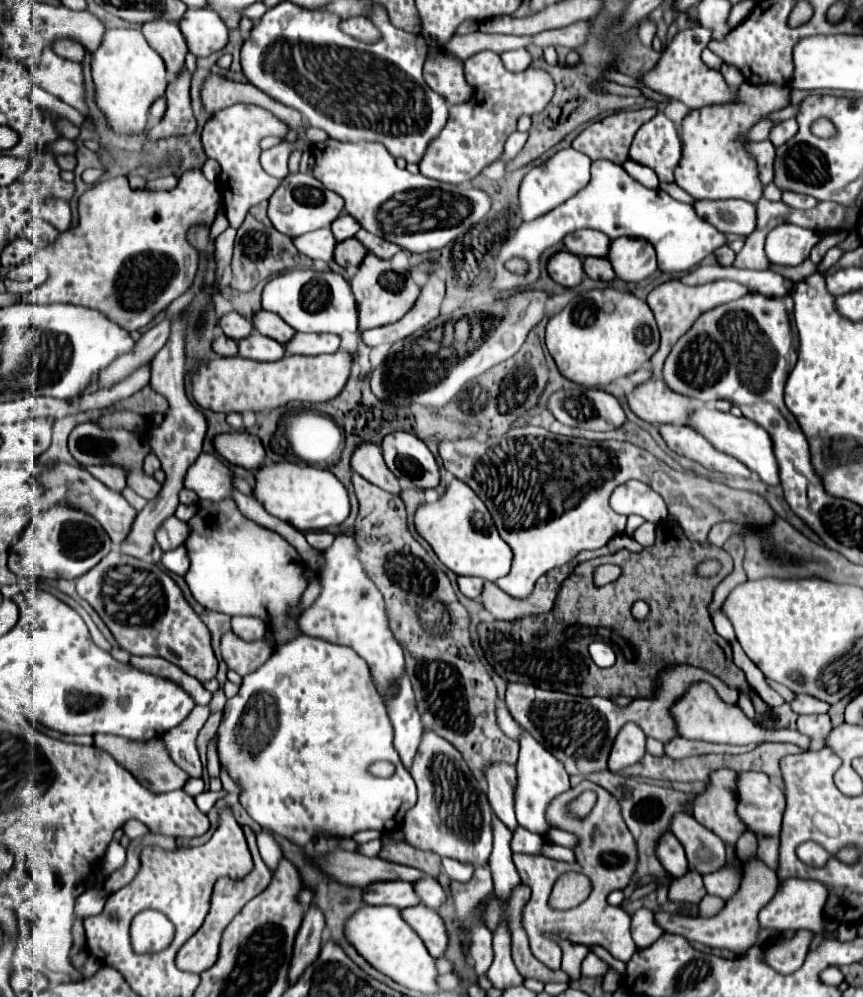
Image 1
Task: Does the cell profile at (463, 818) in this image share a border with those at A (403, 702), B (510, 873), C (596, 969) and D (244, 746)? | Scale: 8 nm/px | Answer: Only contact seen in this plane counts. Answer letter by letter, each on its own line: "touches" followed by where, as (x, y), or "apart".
A: touches (417, 751)
B: touches (492, 839)
C: apart
D: touches (416, 797)

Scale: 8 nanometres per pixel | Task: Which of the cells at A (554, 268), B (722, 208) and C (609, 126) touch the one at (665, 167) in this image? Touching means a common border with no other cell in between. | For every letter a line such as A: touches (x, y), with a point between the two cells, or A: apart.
A: apart
B: apart
C: touches (638, 130)

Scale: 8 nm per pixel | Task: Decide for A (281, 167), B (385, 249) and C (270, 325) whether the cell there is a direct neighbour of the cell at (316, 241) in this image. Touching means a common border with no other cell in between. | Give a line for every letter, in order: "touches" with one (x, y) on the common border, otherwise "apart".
A: apart
B: apart
C: apart

